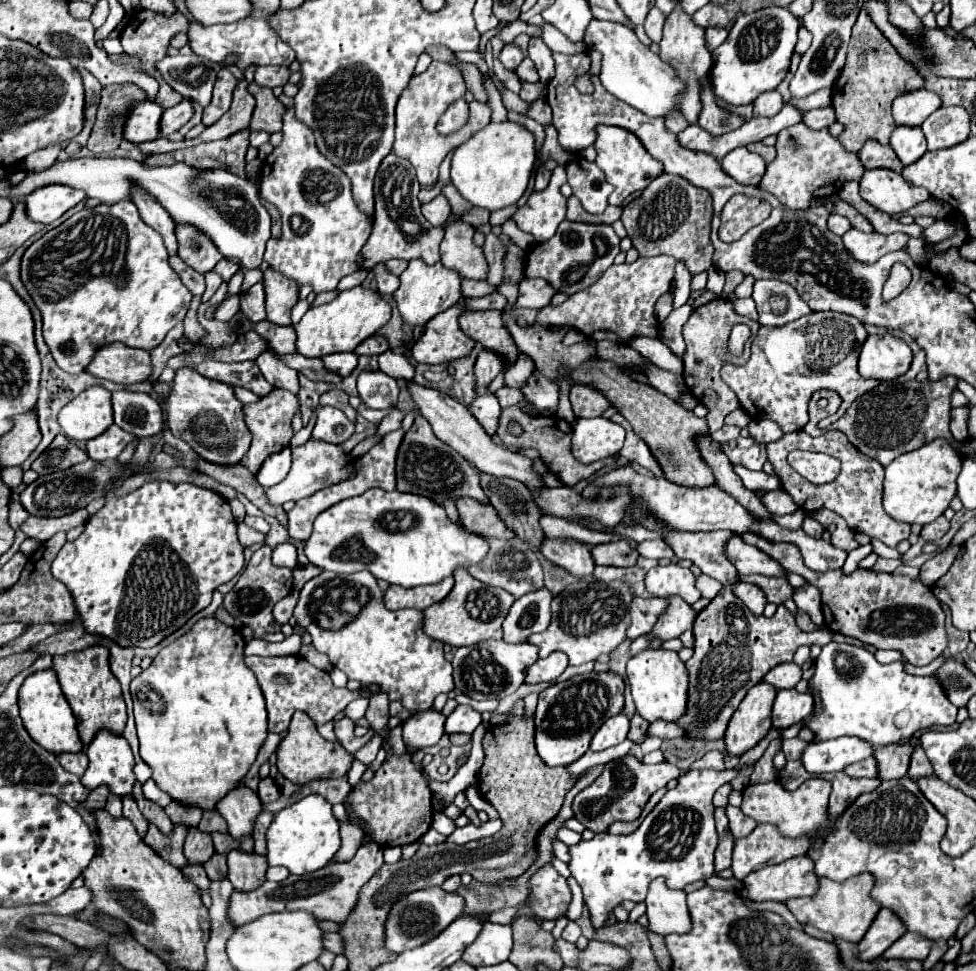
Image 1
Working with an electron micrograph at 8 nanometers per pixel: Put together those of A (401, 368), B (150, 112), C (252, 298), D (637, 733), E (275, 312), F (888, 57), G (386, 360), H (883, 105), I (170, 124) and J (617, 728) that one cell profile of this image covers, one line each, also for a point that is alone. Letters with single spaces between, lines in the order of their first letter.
A G
B
C
D
E
F H
I
J

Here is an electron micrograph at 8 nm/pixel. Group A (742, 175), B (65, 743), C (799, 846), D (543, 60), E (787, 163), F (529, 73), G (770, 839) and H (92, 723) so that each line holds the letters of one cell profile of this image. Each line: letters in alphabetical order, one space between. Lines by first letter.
A
B
C G
D
E
F
H

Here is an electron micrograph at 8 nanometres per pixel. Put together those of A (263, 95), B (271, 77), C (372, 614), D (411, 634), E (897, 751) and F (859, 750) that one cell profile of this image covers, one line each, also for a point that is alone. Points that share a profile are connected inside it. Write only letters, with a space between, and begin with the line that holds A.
A
B
C D
E
F

